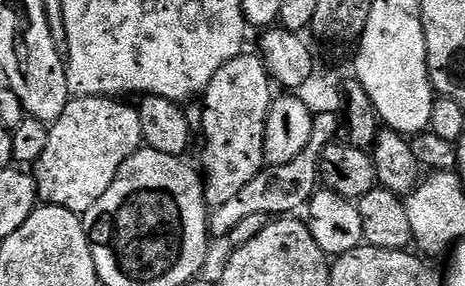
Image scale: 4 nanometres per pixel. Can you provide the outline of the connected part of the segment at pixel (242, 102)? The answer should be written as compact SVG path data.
M243 52L216 72L204 92L202 126L206 130L206 151L202 154L201 169L204 171L206 200L211 207L228 204L228 200L232 200L264 168L266 125L270 108L276 101L273 89L266 62L257 53Z

